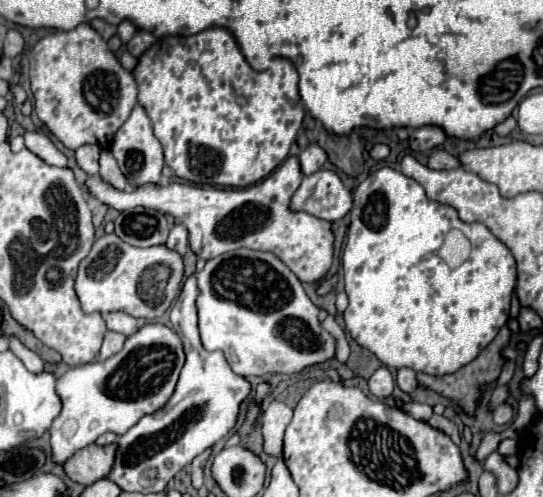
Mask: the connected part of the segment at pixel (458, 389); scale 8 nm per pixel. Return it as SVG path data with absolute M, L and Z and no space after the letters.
M504 326L504 328L498 332L498 336L496 336L480 354L478 354L470 364L462 366L458 372L454 372L454 374L444 374L444 376L438 376L438 378L418 372L416 378L418 378L420 384L424 384L424 386L428 386L428 388L432 388L432 390L436 390L436 392L442 394L444 398L450 398L450 400L454 400L454 402L460 402L466 412L474 412L474 402L480 398L480 386L486 384L486 382L494 382L494 380L500 376L500 370L502 370L502 364L504 364L504 358L500 356L500 350L508 344L508 338L510 338L510 330Z

